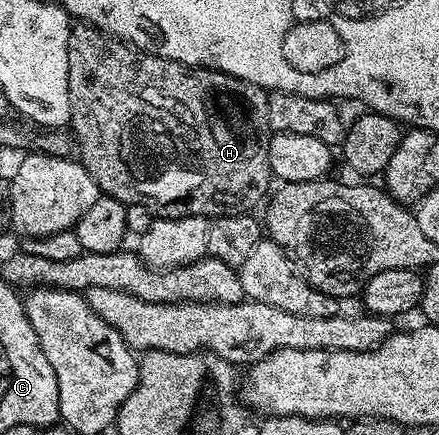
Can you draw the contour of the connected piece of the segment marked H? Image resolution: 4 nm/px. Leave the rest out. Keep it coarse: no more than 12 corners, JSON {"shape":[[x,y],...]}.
{"shape":[[88,23],[69,125],[102,194],[230,217],[274,180],[269,93]]}

